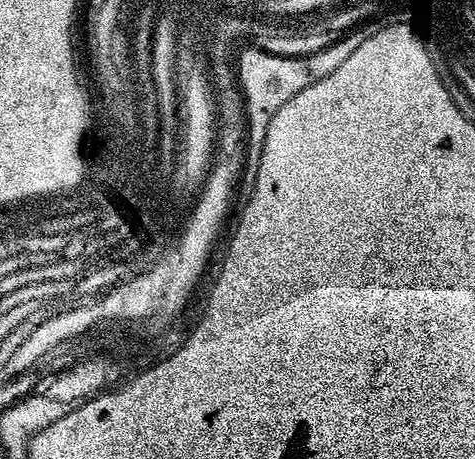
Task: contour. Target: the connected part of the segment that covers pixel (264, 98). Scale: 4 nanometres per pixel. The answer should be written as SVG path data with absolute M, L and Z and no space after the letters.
M360 29L350 30L340 37L334 38L326 48L321 48L317 52L307 52L305 55L281 56L275 52L262 50L257 45L249 45L238 54L237 70L241 78L245 79L246 88L242 92L244 112L251 117L253 136L250 139L251 146L248 154L250 155L249 168L246 170L246 177L243 181L241 193L246 197L255 189L255 177L259 173L259 161L263 157L265 148L265 138L267 129L279 109L291 101L303 89L315 85L315 81L323 81L323 77L328 77L330 73L335 73L351 53L359 51L364 44L367 35Z

